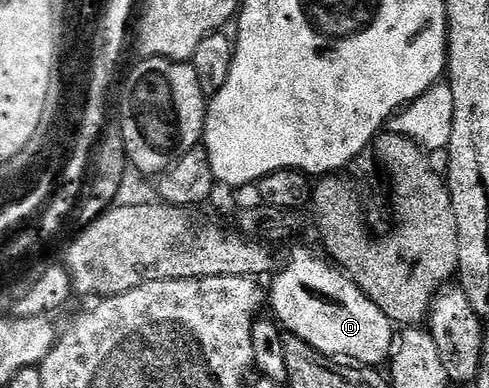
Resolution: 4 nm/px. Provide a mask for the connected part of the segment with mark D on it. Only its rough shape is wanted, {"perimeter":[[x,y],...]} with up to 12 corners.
{"perimeter":[[312,250],[275,271],[270,310],[326,356],[383,367],[393,322]]}

